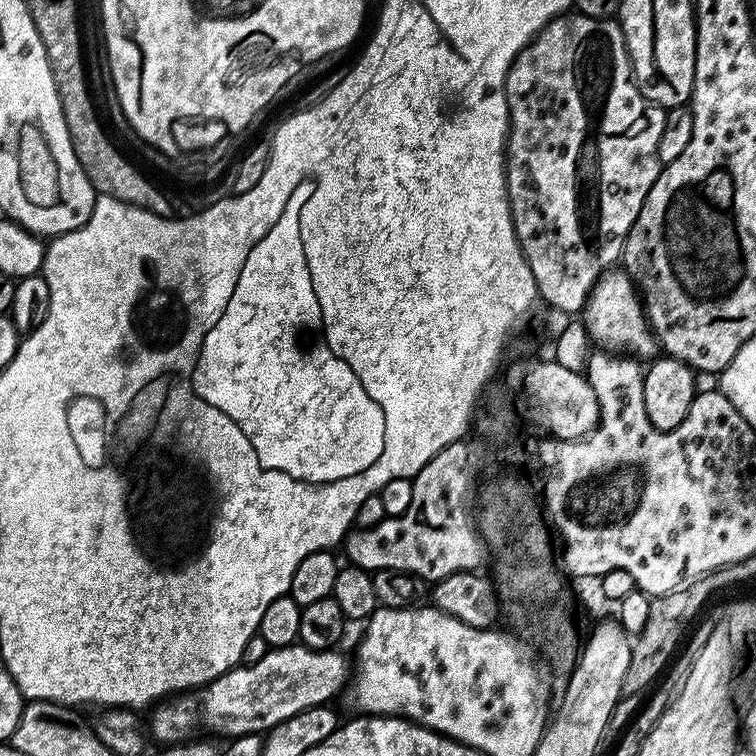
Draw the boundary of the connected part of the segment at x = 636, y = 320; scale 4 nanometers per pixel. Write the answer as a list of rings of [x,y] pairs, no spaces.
[[[609,270],[600,275],[588,295],[582,319],[591,343],[601,349],[619,350],[636,358],[652,358],[657,355],[656,336],[652,333],[652,327],[648,325],[648,318],[644,314],[642,297],[636,291],[631,276],[623,270]]]

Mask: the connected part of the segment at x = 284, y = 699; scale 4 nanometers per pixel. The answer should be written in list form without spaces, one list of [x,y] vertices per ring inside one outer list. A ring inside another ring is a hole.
[[[299,642],[286,648],[271,649],[254,665],[237,666],[202,688],[193,688],[157,703],[151,709],[152,717],[149,715],[146,720],[151,739],[161,740],[161,745],[171,746],[212,734],[208,732],[221,732],[227,738],[245,736],[251,732],[267,733],[269,728],[286,722],[286,718],[294,718],[294,714],[307,708],[328,704],[331,696],[336,696],[339,692],[341,695],[342,689],[350,680],[350,664],[338,653],[336,650],[315,652],[313,648],[306,648]]]

